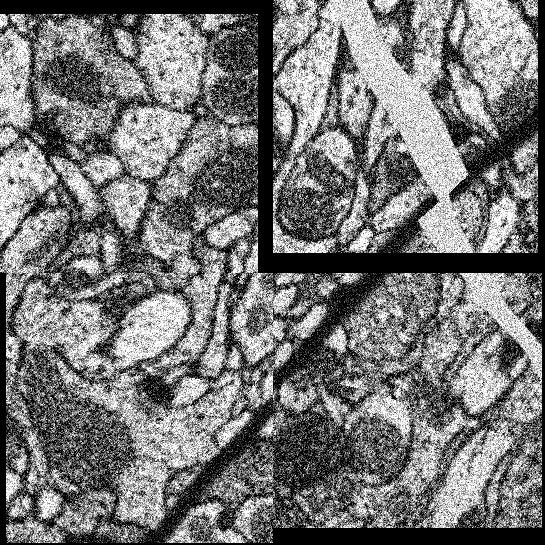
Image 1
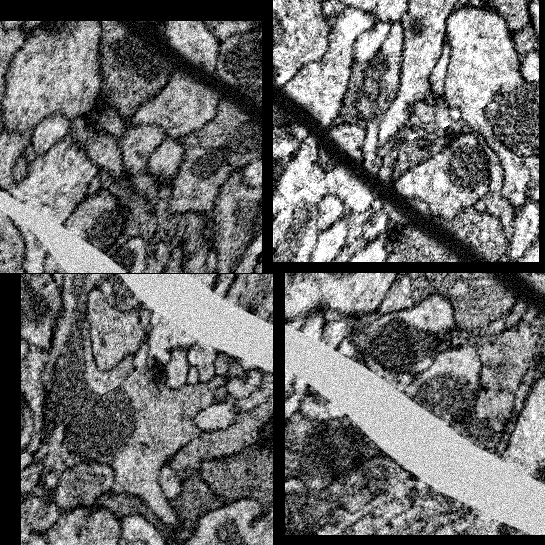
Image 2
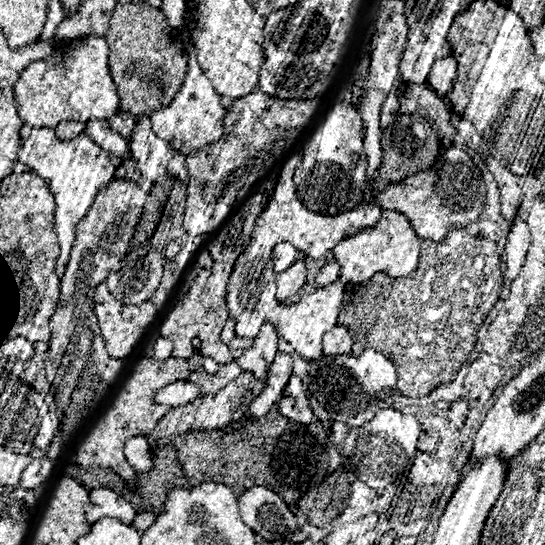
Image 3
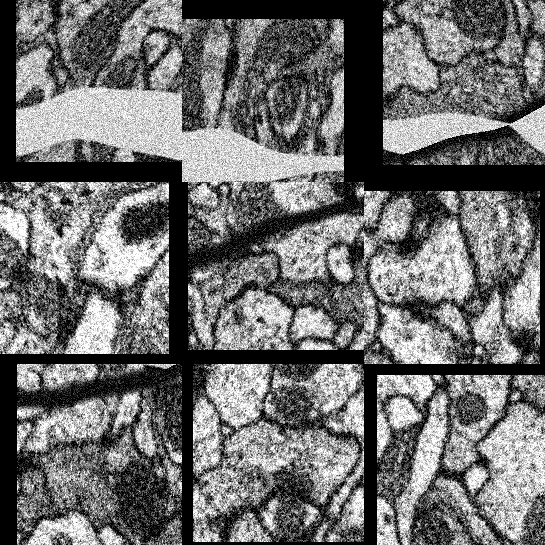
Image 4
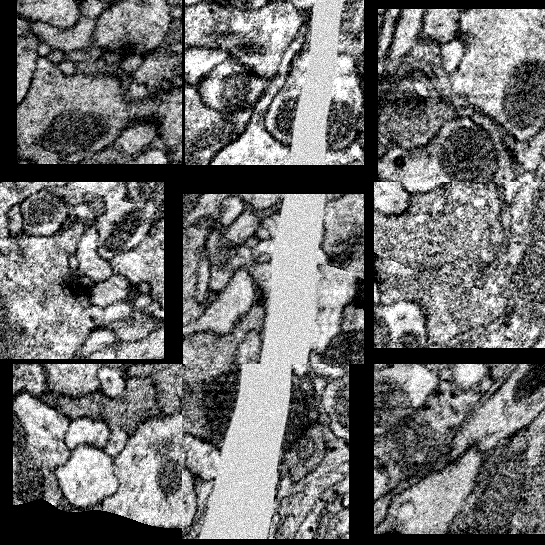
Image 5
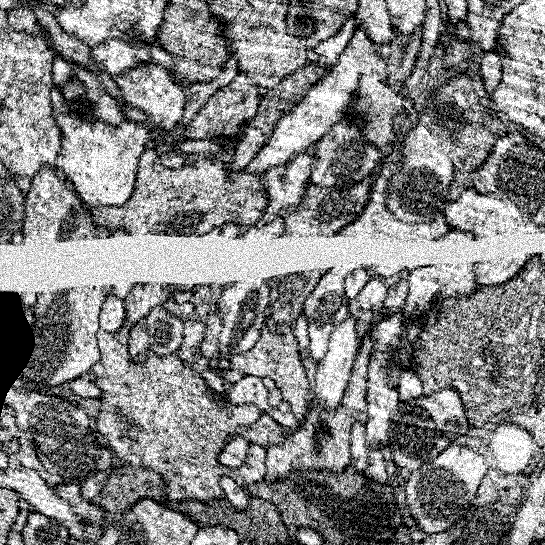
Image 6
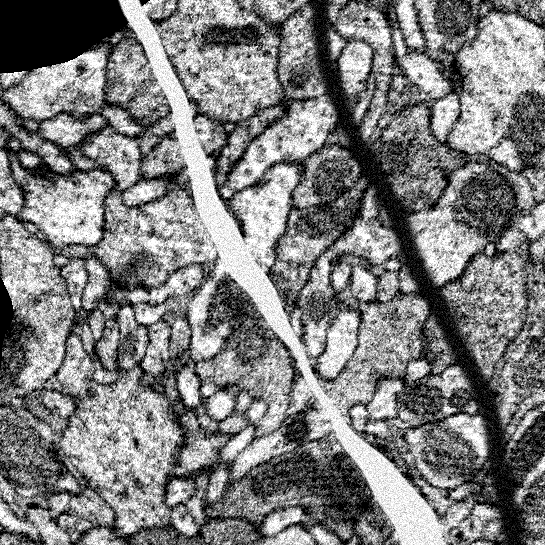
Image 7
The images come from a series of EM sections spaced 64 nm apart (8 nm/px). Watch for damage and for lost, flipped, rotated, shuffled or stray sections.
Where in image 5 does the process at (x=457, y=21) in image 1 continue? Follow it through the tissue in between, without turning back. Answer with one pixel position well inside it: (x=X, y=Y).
(x=452, y=52)

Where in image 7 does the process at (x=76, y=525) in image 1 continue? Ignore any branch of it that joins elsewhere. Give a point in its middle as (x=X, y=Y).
(x=91, y=510)

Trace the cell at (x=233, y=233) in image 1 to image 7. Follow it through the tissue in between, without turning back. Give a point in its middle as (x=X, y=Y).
(x=328, y=173)

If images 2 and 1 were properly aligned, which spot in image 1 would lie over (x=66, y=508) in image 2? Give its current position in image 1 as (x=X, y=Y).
(x=67, y=532)

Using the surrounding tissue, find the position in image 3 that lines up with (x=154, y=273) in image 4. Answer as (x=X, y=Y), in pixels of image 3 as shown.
(x=529, y=454)

